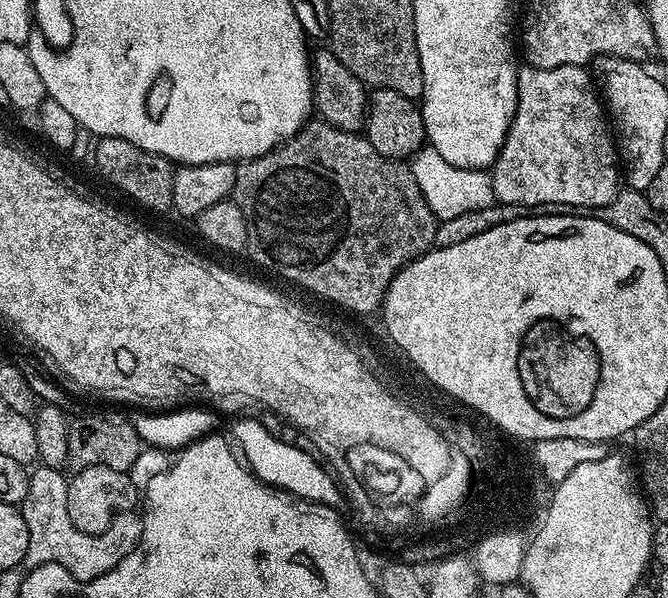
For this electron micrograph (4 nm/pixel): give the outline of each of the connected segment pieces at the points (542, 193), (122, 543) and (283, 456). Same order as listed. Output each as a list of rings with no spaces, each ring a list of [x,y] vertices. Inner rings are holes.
[[[567,64],[557,68],[533,68],[524,66],[519,69],[516,81],[518,82],[518,106],[512,116],[512,122],[508,125],[508,131],[504,133],[504,143],[500,146],[500,157],[490,166],[490,175],[495,199],[501,204],[517,204],[525,210],[540,210],[543,204],[565,204],[568,210],[591,210],[605,208],[616,197],[622,188],[622,168],[618,163],[618,144],[608,133],[609,121],[606,119],[606,108],[598,95],[597,85],[587,76],[583,67]]]
[[[36,467],[31,469],[22,505],[26,530],[30,534],[24,564],[31,569],[43,563],[57,563],[64,566],[79,582],[90,582],[114,570],[114,566],[118,566],[126,554],[135,550],[144,529],[143,519],[135,511],[120,512],[102,534],[82,534],[82,530],[70,522],[70,510],[66,510],[68,480],[63,476],[64,472],[59,468]]]
[[[254,416],[239,417],[233,426],[233,441],[239,448],[241,457],[257,479],[297,499],[313,501],[328,508],[341,509],[345,505],[345,495],[342,496],[333,478],[304,450],[276,438]]]

